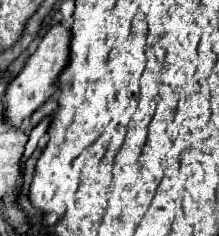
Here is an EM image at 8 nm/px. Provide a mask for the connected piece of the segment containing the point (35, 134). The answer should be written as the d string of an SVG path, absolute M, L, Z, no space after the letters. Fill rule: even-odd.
M48 115L36 127L34 127L31 130L23 154L23 159L22 159L23 164L26 163L26 161L30 158L34 150L37 148L39 139L47 132L51 120L52 120L52 115Z

